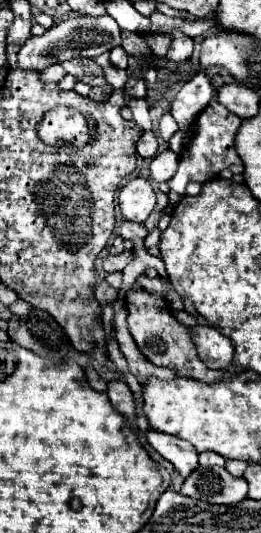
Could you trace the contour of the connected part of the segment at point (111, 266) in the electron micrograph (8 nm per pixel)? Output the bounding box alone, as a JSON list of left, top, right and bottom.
[104,250,133,272]

